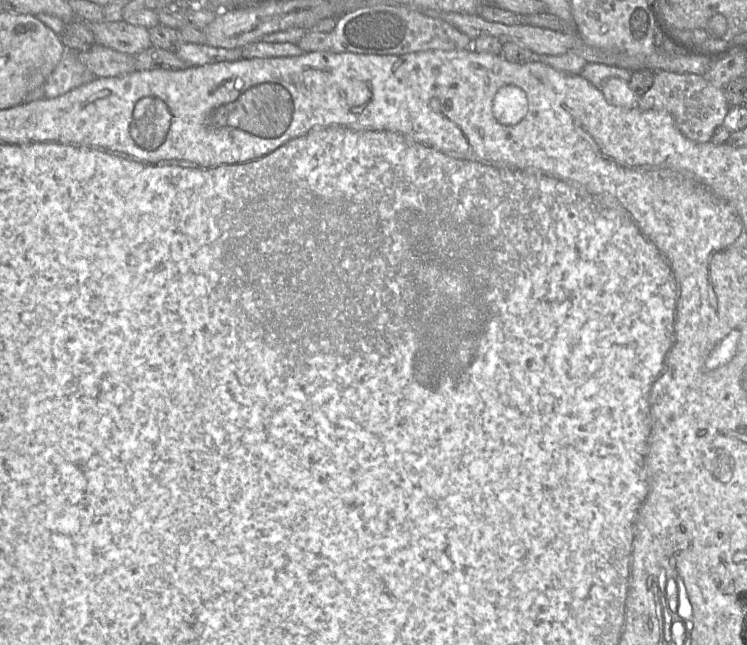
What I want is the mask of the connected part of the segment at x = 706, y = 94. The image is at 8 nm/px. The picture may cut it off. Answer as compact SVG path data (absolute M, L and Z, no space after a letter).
M656 71L654 81L647 92L637 100L637 107L643 111L662 110L668 112L677 129L689 140L698 143L709 142L716 128L730 109L724 90L711 84L702 75Z

